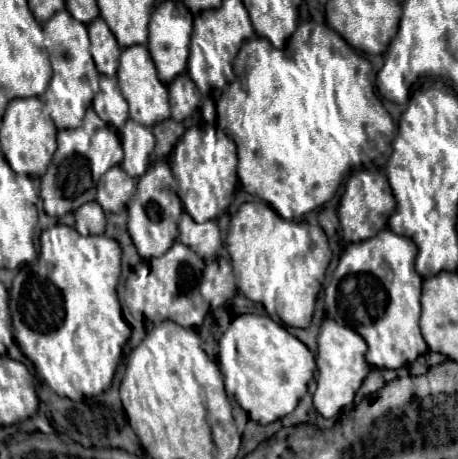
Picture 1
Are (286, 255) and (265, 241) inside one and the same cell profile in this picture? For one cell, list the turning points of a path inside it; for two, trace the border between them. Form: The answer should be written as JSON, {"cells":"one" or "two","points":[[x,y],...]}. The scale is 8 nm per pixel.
{"cells":"one","points":[[276,247]]}

